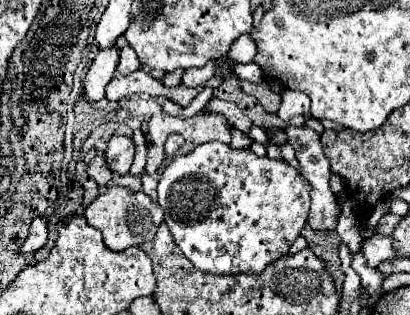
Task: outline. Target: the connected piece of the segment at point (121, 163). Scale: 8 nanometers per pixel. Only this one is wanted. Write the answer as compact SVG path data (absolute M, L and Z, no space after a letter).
M113 135L105 149L105 159L111 171L115 173L127 173L135 157L135 141L127 135Z

